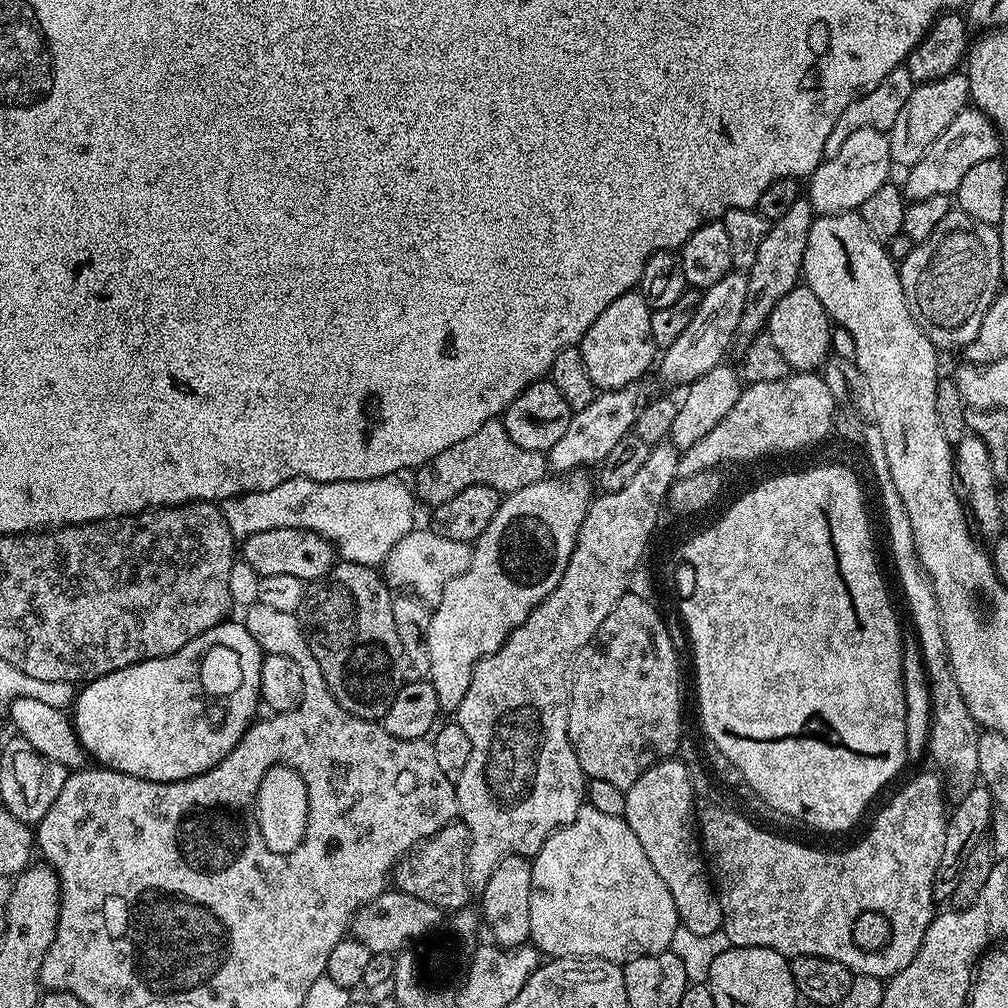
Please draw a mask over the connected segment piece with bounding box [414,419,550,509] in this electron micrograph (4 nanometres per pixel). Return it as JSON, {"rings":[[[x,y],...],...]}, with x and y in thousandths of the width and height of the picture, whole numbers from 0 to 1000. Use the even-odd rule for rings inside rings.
{"rings":[[[495,416],[484,417],[474,427],[470,427],[464,435],[458,435],[456,438],[450,438],[438,450],[424,456],[412,465],[413,484],[411,480],[411,492],[414,497],[425,500],[426,505],[438,502],[438,498],[446,498],[450,490],[462,486],[462,482],[486,482],[492,488],[503,490],[518,486],[518,482],[530,482],[530,478],[541,475],[545,471],[546,461],[539,447],[533,446],[528,442],[512,440],[506,431],[502,431],[499,420]]]}

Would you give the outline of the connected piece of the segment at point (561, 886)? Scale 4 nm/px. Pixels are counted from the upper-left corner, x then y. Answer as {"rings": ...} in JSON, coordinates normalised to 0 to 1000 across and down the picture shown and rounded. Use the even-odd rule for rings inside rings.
{"rings":[[[578,801],[575,806],[562,818],[555,821],[538,839],[538,843],[527,850],[528,855],[528,886],[526,887],[526,933],[537,945],[544,950],[586,950],[588,952],[605,952],[622,954],[634,948],[644,948],[664,943],[669,925],[676,918],[675,908],[671,905],[669,891],[665,891],[665,883],[661,883],[661,875],[653,871],[653,863],[645,859],[645,851],[641,851],[641,843],[637,843],[637,835],[629,831],[629,823],[620,815],[618,810],[596,808],[593,804]]]}

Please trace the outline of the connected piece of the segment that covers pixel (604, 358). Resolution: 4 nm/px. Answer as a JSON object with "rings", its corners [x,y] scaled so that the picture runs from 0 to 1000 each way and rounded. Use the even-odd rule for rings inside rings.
{"rings":[[[631,288],[609,296],[609,300],[593,312],[589,323],[581,327],[573,342],[577,359],[581,359],[581,371],[585,371],[585,379],[591,386],[606,387],[630,382],[630,377],[646,361],[648,364],[653,346],[645,331],[646,314],[647,307]]]}

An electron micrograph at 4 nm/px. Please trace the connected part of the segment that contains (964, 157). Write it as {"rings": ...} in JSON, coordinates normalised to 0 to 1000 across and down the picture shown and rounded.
{"rings":[[[967,107],[955,108],[935,133],[931,133],[931,141],[915,153],[911,162],[900,168],[901,175],[895,182],[895,189],[902,199],[915,196],[927,196],[927,192],[944,194],[950,188],[954,177],[962,165],[970,165],[970,161],[978,161],[989,154],[992,147],[993,132],[980,116]]]}

